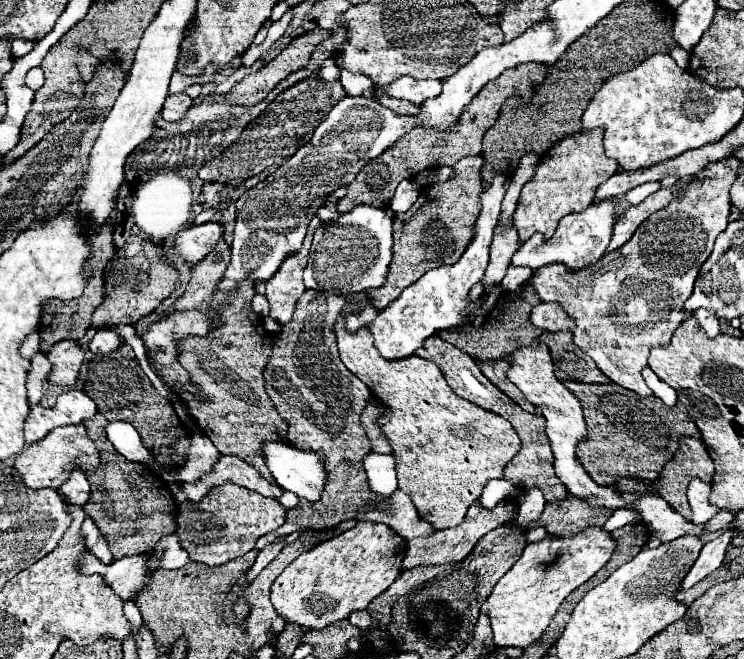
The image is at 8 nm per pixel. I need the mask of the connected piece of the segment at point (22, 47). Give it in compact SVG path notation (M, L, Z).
M18 39L14 41L12 45L12 55L14 58L18 58L20 56L26 55L28 52L32 51L35 46L34 42L27 41L22 39Z

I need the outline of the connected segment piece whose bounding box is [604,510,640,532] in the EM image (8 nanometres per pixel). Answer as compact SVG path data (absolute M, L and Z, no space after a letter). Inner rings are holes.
M614 510L612 516L606 520L604 530L612 532L612 530L618 530L618 528L622 528L624 524L630 524L630 522L636 522L636 520L640 520L640 518L638 518L634 512L630 512L630 510Z

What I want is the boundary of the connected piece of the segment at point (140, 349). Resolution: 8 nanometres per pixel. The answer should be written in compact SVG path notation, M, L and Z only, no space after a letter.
M116 326L116 330L118 330L118 334L124 338L124 342L128 342L132 348L134 348L134 352L136 352L136 356L138 358L142 358L144 354L146 354L146 350L144 350L144 344L142 344L142 340L136 336L136 330L134 330L134 326Z

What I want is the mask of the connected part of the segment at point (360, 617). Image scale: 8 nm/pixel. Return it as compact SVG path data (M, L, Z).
M366 610L352 612L348 620L350 620L354 626L358 626L358 628L368 628L368 626L370 626L370 614L368 614Z

